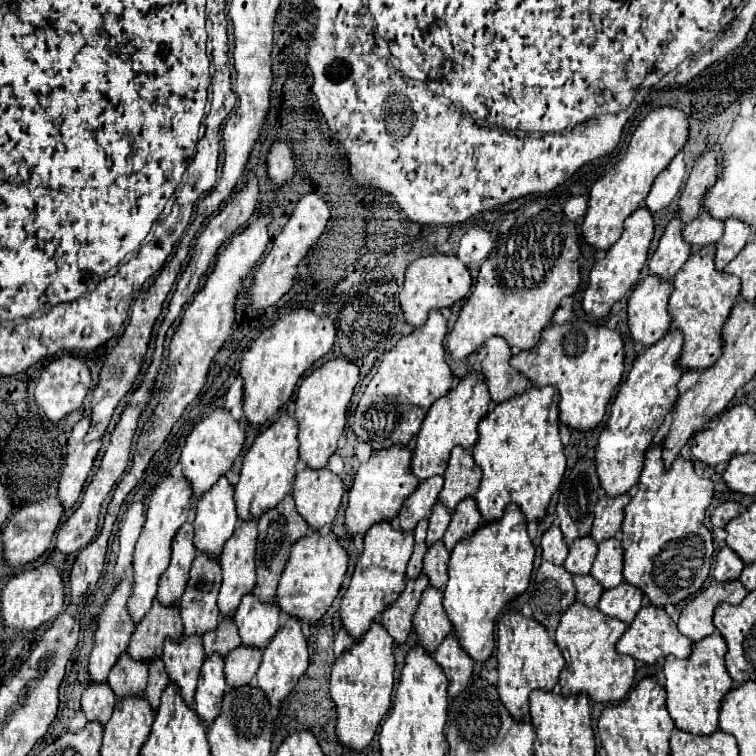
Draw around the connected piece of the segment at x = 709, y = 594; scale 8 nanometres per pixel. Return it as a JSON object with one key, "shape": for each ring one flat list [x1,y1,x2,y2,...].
{"shape":[[734,579,734,583,718,583,712,581,704,591,700,591,696,597,692,597,686,607,680,613,678,629,682,635,690,637,692,641,700,641,714,633,714,607,722,601,738,605,746,597,746,587,740,579]]}

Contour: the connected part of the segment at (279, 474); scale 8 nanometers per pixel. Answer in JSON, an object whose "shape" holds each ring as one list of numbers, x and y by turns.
{"shape":[[280,413,276,421,272,421,252,443,248,453,244,455,240,481,236,485,236,511,242,521,260,517,264,511,276,507,292,487,298,465,298,423,296,417,288,413]]}

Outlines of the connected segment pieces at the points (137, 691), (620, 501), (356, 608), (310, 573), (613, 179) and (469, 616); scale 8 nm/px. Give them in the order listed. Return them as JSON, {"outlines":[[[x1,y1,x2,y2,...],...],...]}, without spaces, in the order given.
{"outlines":[[[124,651,118,657,118,663,112,667,108,683,116,697,142,695,148,683,148,663,138,663,136,659,130,659,130,655,126,655]],[[628,493,618,495,618,497,604,495,598,501,598,505,594,507,596,519,594,519,592,533,590,533,596,539,596,543,618,535,620,525,622,525,622,519,624,519,624,507,628,505,628,501,630,501,630,495]],[[380,521,368,529,364,539,364,551,358,559,358,565,340,605,342,623,352,637,360,637,364,631,368,631,370,623,374,619,380,619,382,611,402,593,406,563,412,555,412,545,414,535,394,529,390,521]],[[312,531,310,535,298,539,290,549,290,559,282,571,276,603,288,615,296,615,302,621,316,623,332,605,334,597,340,591,348,569,348,551,340,545,334,533,320,535,320,531]],[[666,105,650,111,648,117,634,131,626,155,614,167,614,173,606,173,592,185,588,211,580,227,584,241,596,249,608,249,612,243,616,243,624,229,626,217,640,207,640,203,650,193,656,175,668,167,668,163,686,145,686,141,688,141,688,119,682,109]],[[518,505,506,507,502,519,482,523,470,539,462,539,462,543,454,547,442,605,452,621,454,633,472,659,486,661,492,655,496,647,494,621,510,599,526,591,534,567,534,553,526,517,522,517]]]}

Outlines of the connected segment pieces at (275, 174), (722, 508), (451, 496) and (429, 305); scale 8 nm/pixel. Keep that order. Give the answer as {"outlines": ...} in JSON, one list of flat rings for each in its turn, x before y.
{"outlines":[[[284,141,270,147,270,155,268,155,266,163,268,163,268,175,272,177,272,181,276,185,286,183,294,173,292,151,288,145,284,145]],[[724,501,722,505,718,505,714,511,712,511,712,525,714,527,726,527,728,521,732,521,736,515,740,513,740,505,736,501]],[[454,447,448,467,444,471,444,487,440,491,440,501,452,511,464,497,476,495,480,485,480,469,476,467,470,449]],[[426,255,418,257,408,269,406,269,406,281,400,291,400,305,406,315,406,321,412,323,412,327,420,327,426,323,428,313,432,309,450,307,456,301,464,299,466,293,472,287,472,275,470,269,456,257,456,255]]]}

